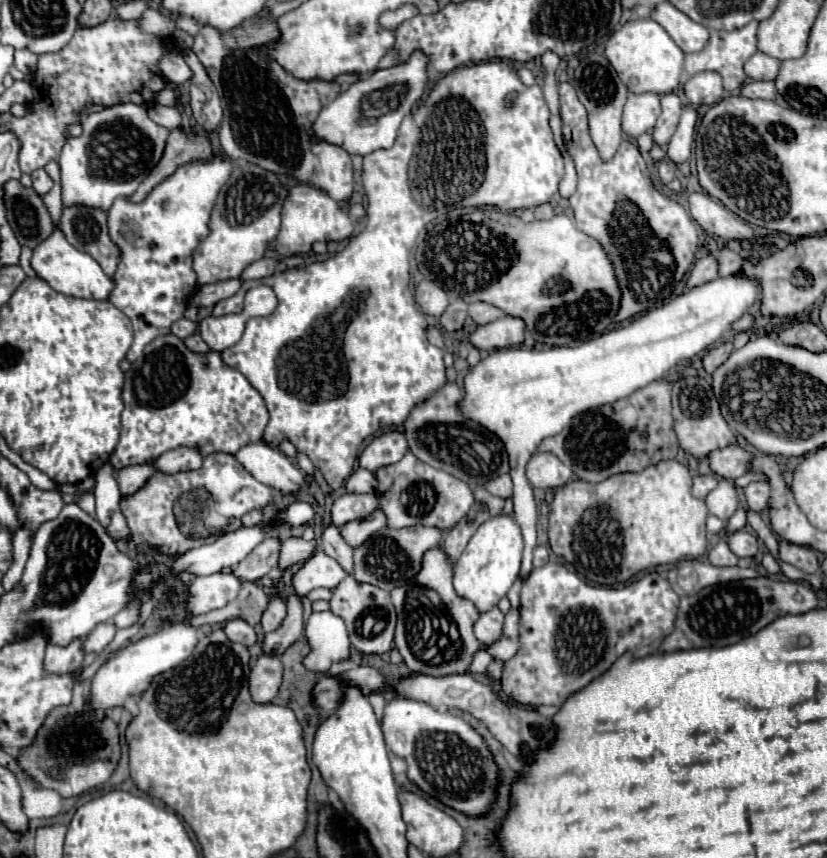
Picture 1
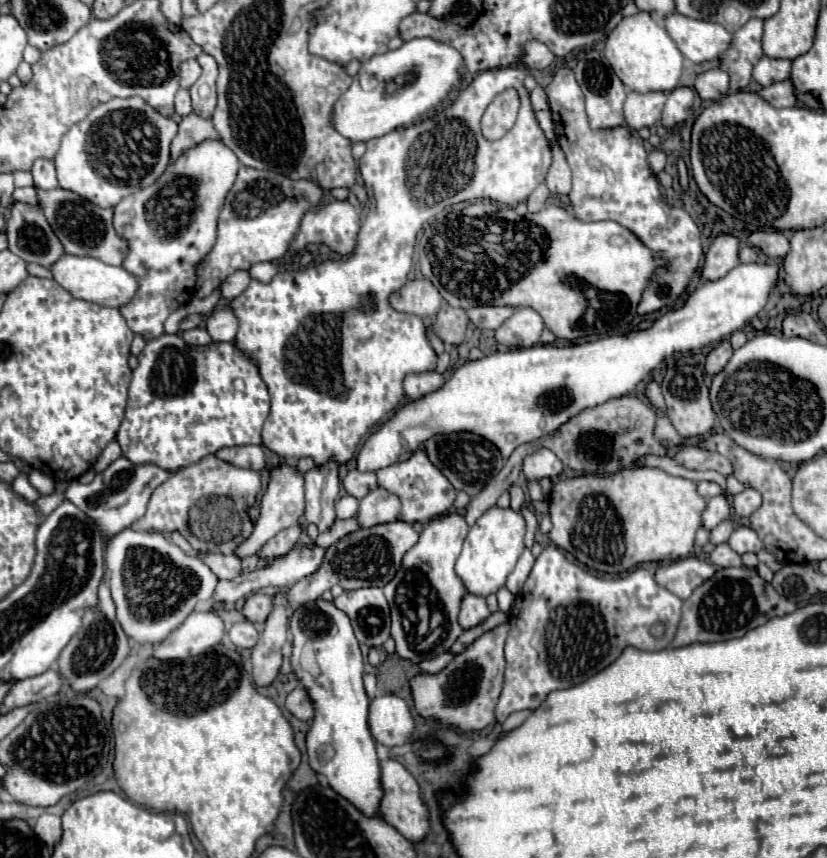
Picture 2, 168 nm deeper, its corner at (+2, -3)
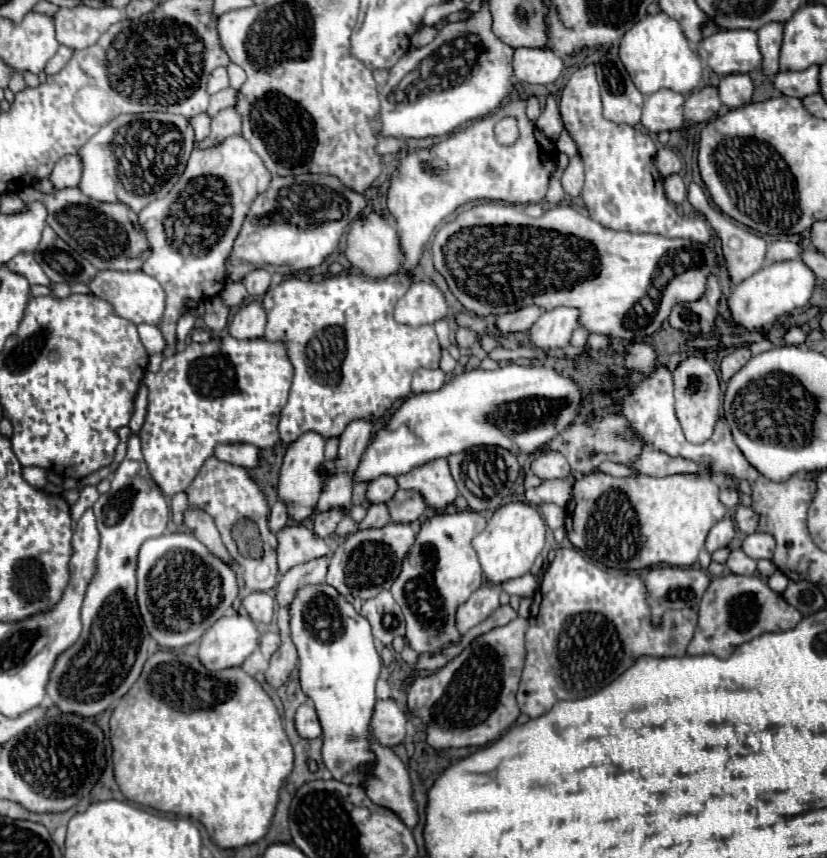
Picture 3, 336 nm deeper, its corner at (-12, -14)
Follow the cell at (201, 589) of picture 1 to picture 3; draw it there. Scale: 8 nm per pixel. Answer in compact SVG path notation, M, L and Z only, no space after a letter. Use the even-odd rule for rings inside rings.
M300 524L282 528L276 536L278 536L280 574L286 574L290 568L294 568L298 564L332 554L322 538L314 536L314 532L310 528L300 526Z

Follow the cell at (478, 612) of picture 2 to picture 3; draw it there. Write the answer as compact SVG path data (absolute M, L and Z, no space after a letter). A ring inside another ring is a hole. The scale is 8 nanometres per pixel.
M480 588L476 590L466 604L462 604L456 612L456 622L460 634L466 634L470 628L492 616L492 612L500 606L498 604L500 590L498 588Z

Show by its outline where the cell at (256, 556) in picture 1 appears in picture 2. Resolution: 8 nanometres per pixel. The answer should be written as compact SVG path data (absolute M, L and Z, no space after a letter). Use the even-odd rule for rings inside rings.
M296 523L296 525L288 527L288 529L282 529L276 537L272 537L272 541L268 541L268 543L262 547L262 551L260 551L258 555L264 557L266 561L270 561L272 557L278 557L278 555L288 553L288 551L298 543L302 531L304 531L304 527L302 527L300 523Z

